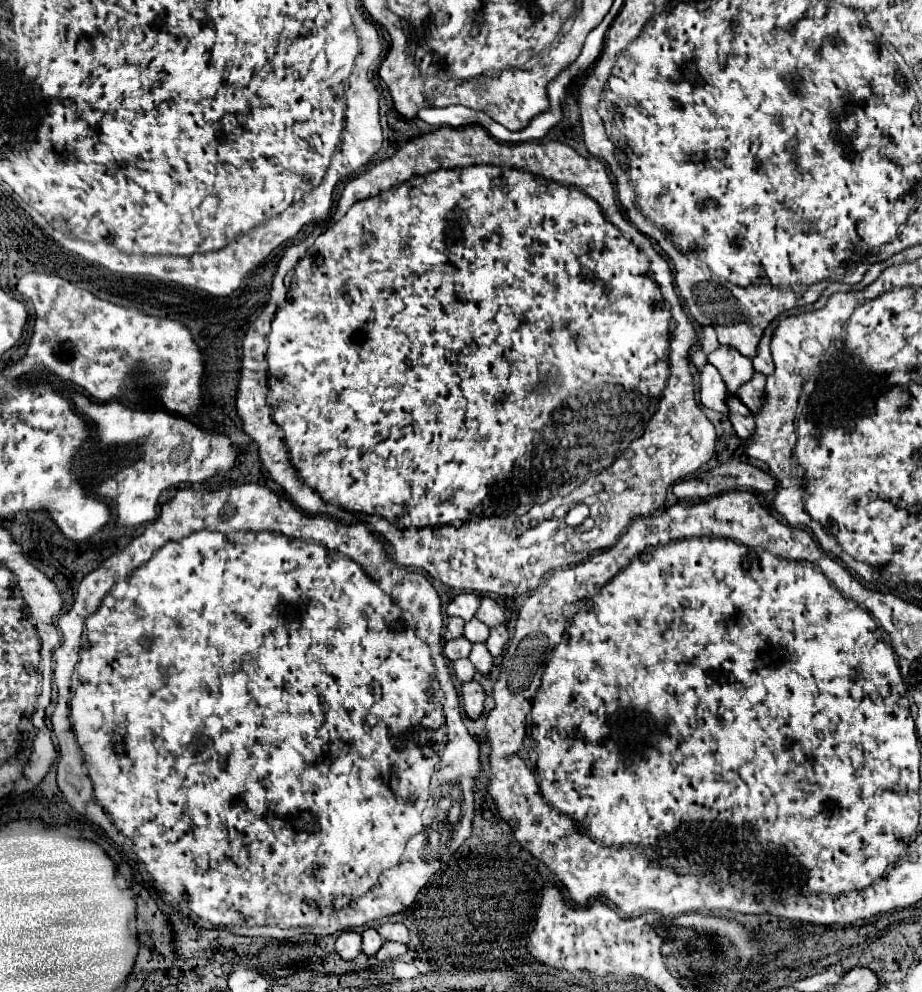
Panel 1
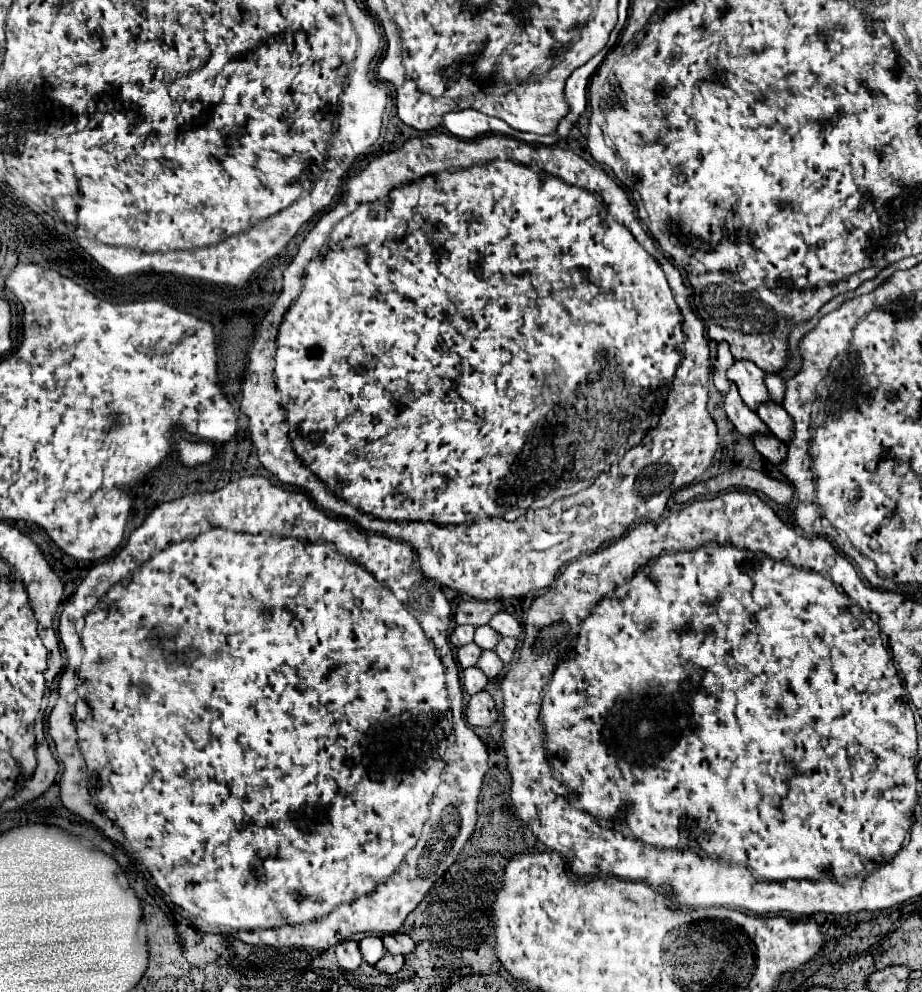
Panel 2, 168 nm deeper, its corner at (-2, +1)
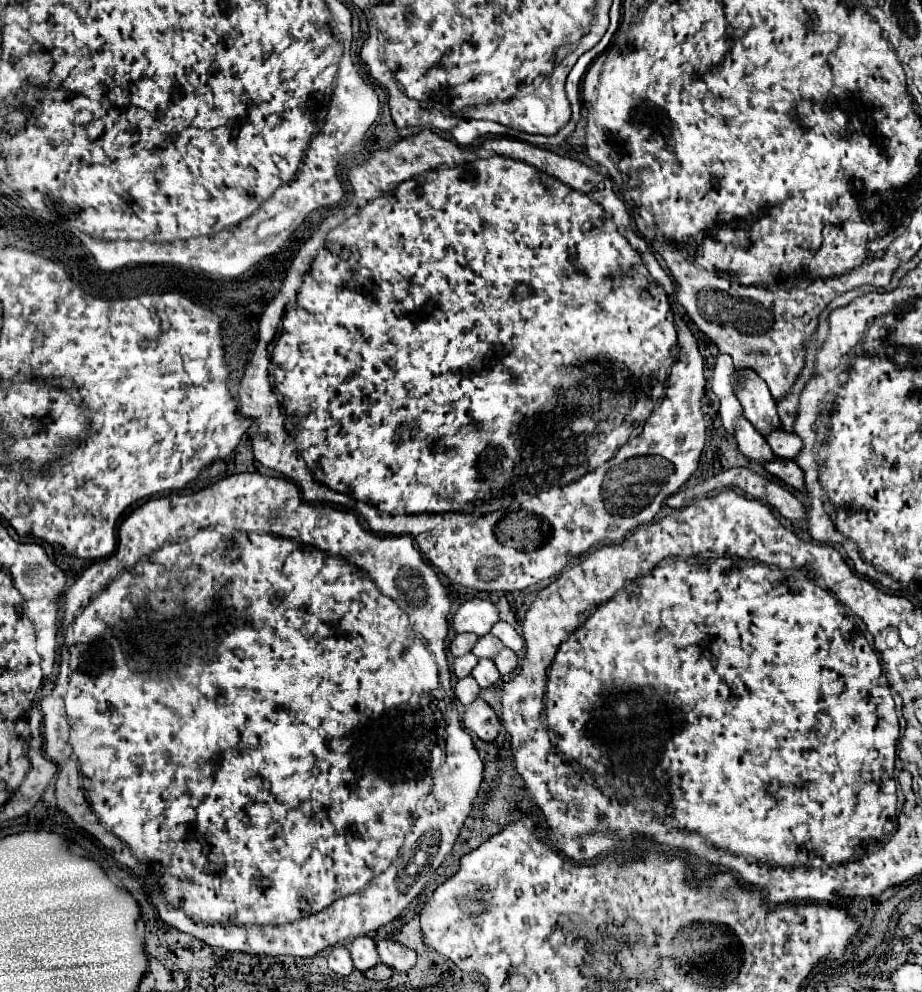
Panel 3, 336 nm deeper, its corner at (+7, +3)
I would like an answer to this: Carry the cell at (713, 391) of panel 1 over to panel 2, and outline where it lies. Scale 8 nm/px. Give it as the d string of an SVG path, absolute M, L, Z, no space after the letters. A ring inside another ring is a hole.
M731 384L729 394L723 396L723 404L725 404L725 412L729 420L735 424L737 432L743 434L745 438L755 436L757 432L767 432L767 426L761 422L761 418L745 406L735 384Z

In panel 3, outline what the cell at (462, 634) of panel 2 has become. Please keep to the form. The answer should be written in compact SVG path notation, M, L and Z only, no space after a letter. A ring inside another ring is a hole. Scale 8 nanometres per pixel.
M472 632L456 634L456 636L452 638L452 642L450 642L450 652L452 652L454 656L460 656L460 654L470 652L472 646L474 646L474 642L476 642L476 638L478 638L478 636L472 634Z

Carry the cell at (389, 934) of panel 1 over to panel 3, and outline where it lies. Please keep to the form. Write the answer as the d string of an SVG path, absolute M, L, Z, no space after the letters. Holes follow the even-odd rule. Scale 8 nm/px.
M376 940L376 948L380 954L380 962L386 966L404 972L416 964L416 952L394 940Z

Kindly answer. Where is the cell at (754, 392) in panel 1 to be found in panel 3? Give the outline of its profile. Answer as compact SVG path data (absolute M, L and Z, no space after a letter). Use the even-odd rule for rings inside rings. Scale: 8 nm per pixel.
M778 428L776 434L768 434L766 436L766 442L770 444L770 448L774 450L776 456L782 456L782 458L794 458L794 454L800 452L800 438L796 434L790 434L786 432L784 428Z

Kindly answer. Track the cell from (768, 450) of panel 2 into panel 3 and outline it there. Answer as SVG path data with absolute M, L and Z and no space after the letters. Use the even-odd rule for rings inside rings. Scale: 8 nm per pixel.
M774 458L774 460L766 460L764 468L778 476L780 480L784 480L788 486L794 486L796 490L804 492L804 474L802 470L792 462L792 460L784 460L784 458Z

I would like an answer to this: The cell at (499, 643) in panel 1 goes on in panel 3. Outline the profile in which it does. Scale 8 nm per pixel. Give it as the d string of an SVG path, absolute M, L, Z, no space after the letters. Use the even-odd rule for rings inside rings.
M502 648L500 654L494 658L494 664L496 664L498 672L500 672L502 676L506 676L506 674L510 674L510 672L518 666L518 656L516 656L516 652L512 652L510 648Z

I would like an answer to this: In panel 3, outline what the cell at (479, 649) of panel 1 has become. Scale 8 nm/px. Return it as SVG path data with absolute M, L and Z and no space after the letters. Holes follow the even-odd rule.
M488 658L478 660L476 668L472 670L472 676L476 678L476 682L478 682L478 686L480 686L480 688L494 686L494 684L500 680L500 672L496 670L494 662L492 662L492 660L488 660Z

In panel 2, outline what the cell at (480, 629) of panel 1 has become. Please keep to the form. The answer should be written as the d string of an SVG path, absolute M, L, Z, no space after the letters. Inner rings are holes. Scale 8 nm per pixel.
M479 626L475 630L475 644L481 650L495 650L495 646L499 644L501 636L491 628L491 626Z

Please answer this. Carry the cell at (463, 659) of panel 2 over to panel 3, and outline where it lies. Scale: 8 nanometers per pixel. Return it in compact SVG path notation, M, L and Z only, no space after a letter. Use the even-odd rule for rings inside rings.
M472 652L454 658L454 674L456 674L458 678L468 676L468 674L472 672L472 668L476 666L476 662L478 662L478 658L476 658Z

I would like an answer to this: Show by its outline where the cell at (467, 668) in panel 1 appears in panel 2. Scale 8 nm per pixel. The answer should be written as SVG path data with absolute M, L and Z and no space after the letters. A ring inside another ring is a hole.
M477 666L463 670L463 686L465 686L467 694L477 694L477 692L485 690L487 682L489 682L487 676Z

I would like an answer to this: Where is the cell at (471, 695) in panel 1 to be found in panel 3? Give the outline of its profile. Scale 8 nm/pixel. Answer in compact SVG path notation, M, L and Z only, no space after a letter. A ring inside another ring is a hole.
M476 698L472 704L466 706L464 726L466 726L466 730L476 734L484 742L494 740L500 734L500 728L502 728L494 710L482 698Z

